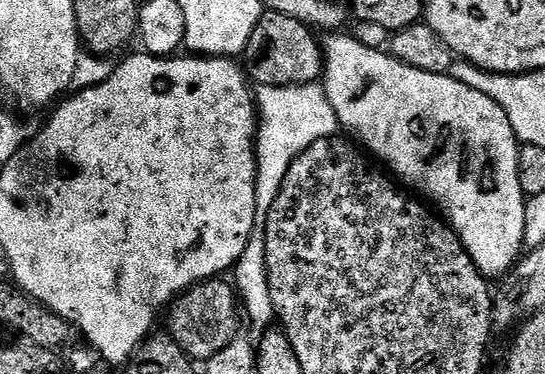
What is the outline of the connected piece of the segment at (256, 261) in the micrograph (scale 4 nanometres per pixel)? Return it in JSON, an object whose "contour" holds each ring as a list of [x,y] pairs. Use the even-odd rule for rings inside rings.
{"contour":[[[308,83],[304,87],[260,87],[254,95],[258,108],[256,138],[256,224],[246,245],[248,267],[260,267],[260,247],[266,249],[268,214],[284,184],[290,165],[314,141],[331,139],[337,134],[336,114],[323,86]]]}

